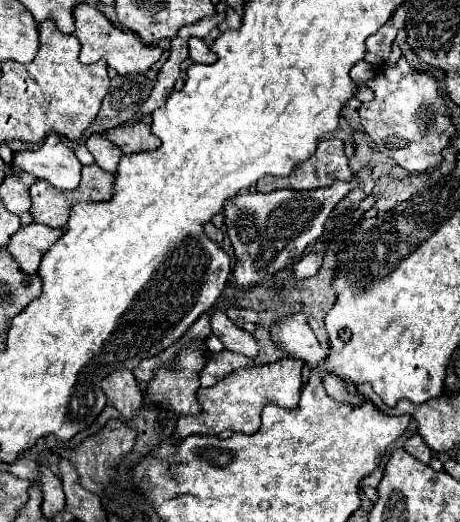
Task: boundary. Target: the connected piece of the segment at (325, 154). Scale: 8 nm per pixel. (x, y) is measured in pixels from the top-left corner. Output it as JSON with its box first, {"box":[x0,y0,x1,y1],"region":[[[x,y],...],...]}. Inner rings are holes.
{"box":[256,136,354,192],"region":[[[326,136],[318,142],[316,154],[312,158],[300,162],[290,176],[264,176],[256,182],[260,192],[274,192],[280,188],[294,190],[310,190],[310,188],[326,188],[336,180],[350,180],[354,176],[348,166],[348,158],[344,154],[344,142],[336,136]]]}

